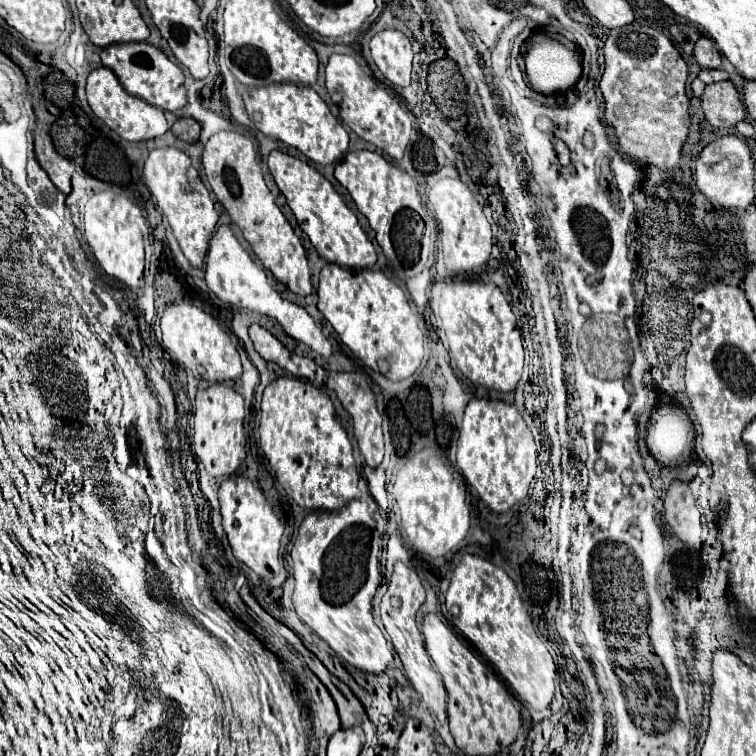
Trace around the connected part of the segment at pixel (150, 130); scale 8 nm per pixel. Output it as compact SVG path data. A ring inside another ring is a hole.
M99 67L93 69L87 77L87 101L89 107L93 109L93 113L105 121L105 125L109 129L113 129L119 137L123 137L125 141L147 141L153 137L163 135L169 125L165 121L165 115L161 109L151 107L147 101L129 95L121 83L117 81L115 73L111 73L111 69L107 67Z

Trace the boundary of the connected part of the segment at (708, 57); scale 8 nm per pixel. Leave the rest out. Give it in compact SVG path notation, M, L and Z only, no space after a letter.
M699 37L699 41L695 43L695 59L701 67L707 69L719 69L721 67L721 53L717 51L715 43L709 37Z

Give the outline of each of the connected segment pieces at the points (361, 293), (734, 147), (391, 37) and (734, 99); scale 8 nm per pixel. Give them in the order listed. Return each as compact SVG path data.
M327 263L321 269L317 293L321 315L333 325L339 339L351 349L351 353L367 367L377 371L377 361L385 359L389 363L385 377L391 381L407 379L417 371L425 355L425 335L419 329L409 297L381 271L355 273L335 263Z
M725 135L709 143L697 159L695 169L697 189L711 201L719 203L727 209L745 209L753 203L755 197L755 175L753 175L753 159L747 143L737 135Z
M385 29L371 39L371 57L377 69L397 87L411 83L411 41L395 29Z
M719 81L705 87L701 107L713 127L733 127L745 119L745 105L731 81Z

